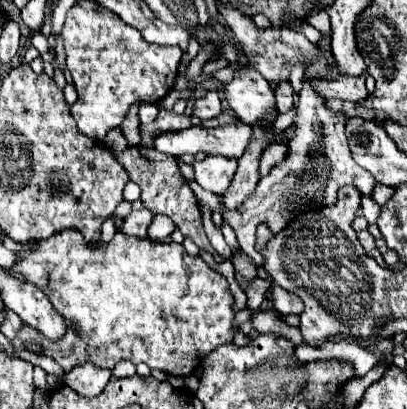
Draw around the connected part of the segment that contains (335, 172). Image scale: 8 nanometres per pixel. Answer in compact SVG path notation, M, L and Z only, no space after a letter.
M304 75L304 87L300 91L300 101L298 101L298 117L294 119L296 125L296 137L288 143L290 155L278 163L266 177L258 181L256 191L242 203L242 207L228 211L222 207L218 194L202 189L195 181L187 181L187 184L195 194L200 206L207 205L214 211L222 209L224 221L236 231L240 249L252 257L258 265L262 265L262 255L256 251L254 241L256 241L256 225L262 221L268 223L286 223L286 217L308 211L312 207L324 207L332 205L336 201L336 191L342 185L360 185L362 195L372 197L372 191L376 187L376 179L362 169L354 157L350 155L350 147L346 143L346 133L344 133L344 123L346 117L342 113L330 113L324 107L324 99L310 87L312 75Z

